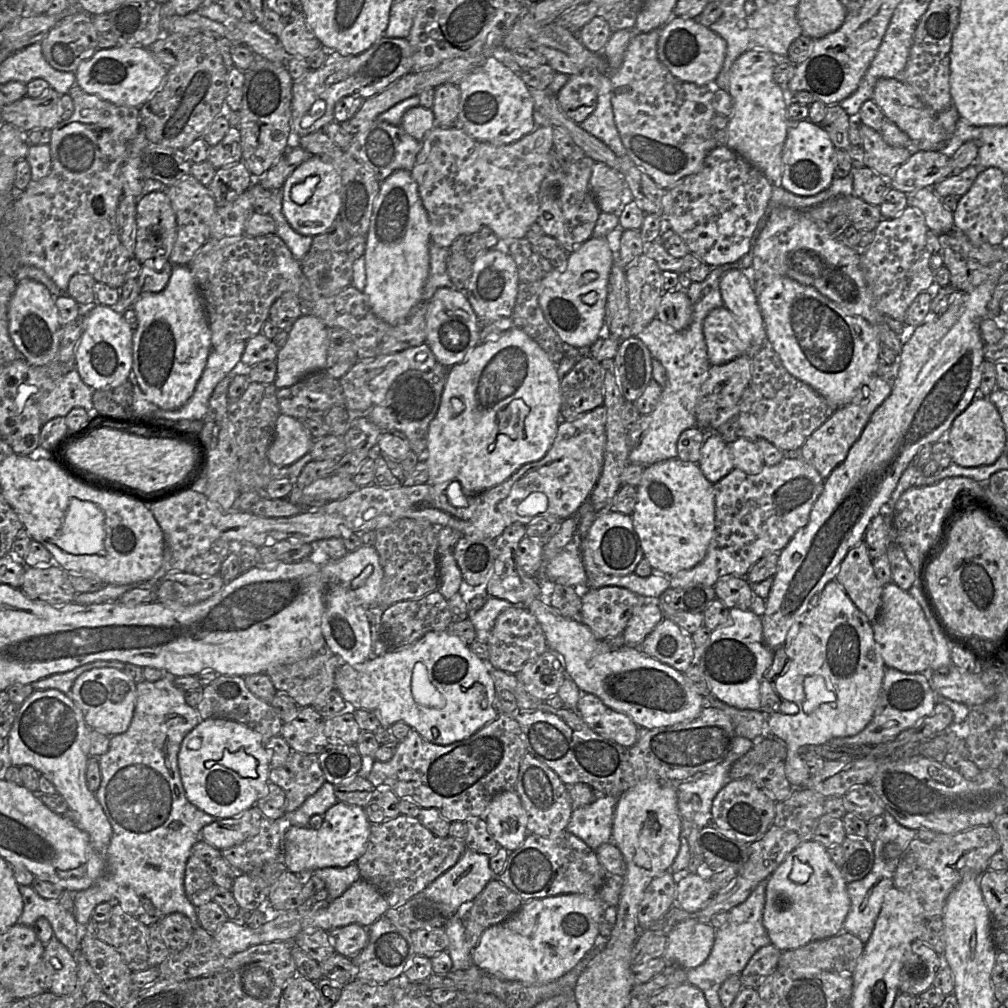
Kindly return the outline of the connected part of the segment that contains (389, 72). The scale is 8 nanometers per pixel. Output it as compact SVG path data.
M381 37L367 51L353 56L344 56L338 52L328 52L324 64L316 69L309 69L300 79L293 81L291 102L291 133L305 136L321 131L334 120L336 103L346 96L360 96L367 100L392 86L401 77L412 72L413 51L406 38Z

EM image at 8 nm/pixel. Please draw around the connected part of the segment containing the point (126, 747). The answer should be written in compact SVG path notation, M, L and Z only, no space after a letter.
M165 675L158 681L150 682L147 680L143 680L136 684L136 707L134 710L133 718L130 723L130 726L127 731L121 734L117 734L110 737L110 746L108 751L98 757L99 759L99 767L101 773L101 784L99 789L96 791L95 795L98 799L99 803L101 804L105 815L107 816L112 829L113 834L110 841L110 844L105 850L105 862L106 862L106 872L104 875L91 887L78 891L74 897L74 908L73 914L72 912L64 909L58 902L58 899L44 899L38 895L38 893L33 889L32 886L24 886L18 885L19 892L22 896L23 900L23 912L18 919L18 924L22 924L25 926L33 927L35 922L41 918L46 918L53 929L53 936L58 939L74 956L77 957L77 953L80 952L80 939L81 939L81 927L85 927L87 923L91 920L92 912L94 908L102 903L102 902L110 902L110 903L117 903L115 902L116 891L119 887L129 887L132 888L140 897L144 896L152 901L153 905L161 911L163 916L172 914L172 913L181 913L187 916L191 923L192 927L197 928L200 927L196 907L189 901L185 894L184 889L184 877L185 877L185 868L189 857L192 855L192 847L193 845L200 840L201 830L208 824L215 822L217 820L216 817L211 816L204 811L198 809L195 805L190 803L185 795L185 789L182 784L180 771L178 767L178 753L181 747L181 743L185 736L194 729L202 720L203 718L199 714L196 707L189 706L184 698L184 691L178 689L173 684L173 678L179 676L167 676Z

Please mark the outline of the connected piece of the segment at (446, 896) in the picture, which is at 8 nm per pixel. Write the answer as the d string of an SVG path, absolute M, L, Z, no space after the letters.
M467 849L452 868L429 884L422 893L450 907L453 916L461 906L470 905L494 879L489 860L489 856Z

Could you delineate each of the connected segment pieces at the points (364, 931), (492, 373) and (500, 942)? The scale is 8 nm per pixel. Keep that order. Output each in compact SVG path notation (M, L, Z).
M348 924L329 931L335 952L351 960L356 958L367 945L368 929L359 924Z
M512 326L494 340L478 343L459 364L449 368L435 417L429 424L424 460L428 466L427 484L458 481L466 495L495 487L523 465L540 460L563 420L560 379L548 354L524 331Z
M563 894L531 899L505 921L486 929L472 950L472 963L508 981L537 985L571 971L589 953L599 936L598 922L606 906L599 898Z

